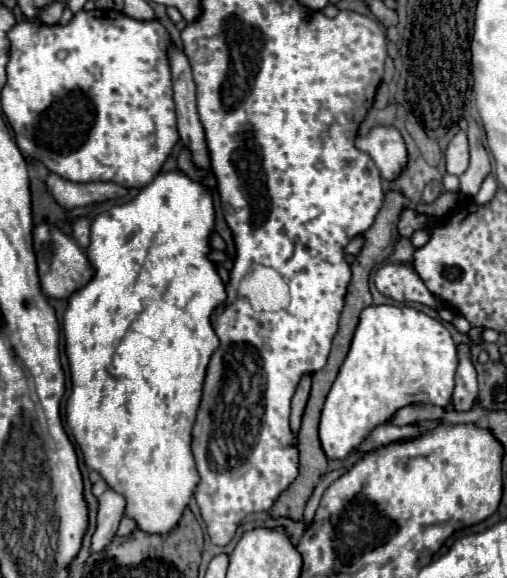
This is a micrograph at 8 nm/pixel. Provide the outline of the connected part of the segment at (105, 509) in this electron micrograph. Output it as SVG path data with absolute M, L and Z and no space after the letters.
M114 489L104 491L100 497L100 509L98 509L98 527L96 533L92 537L92 551L98 553L100 549L104 549L118 531L118 525L124 517L124 507L126 507L126 499L122 493L116 493Z

